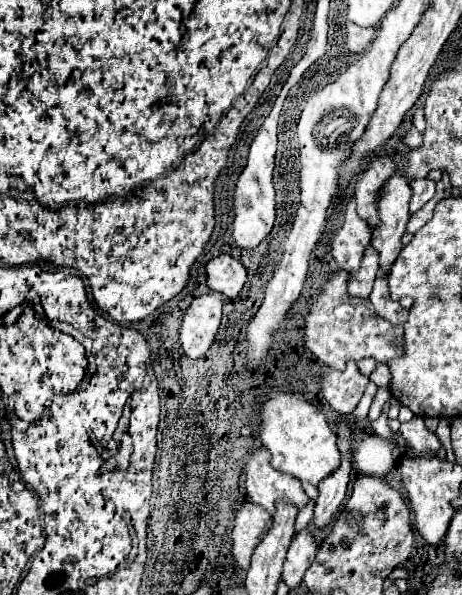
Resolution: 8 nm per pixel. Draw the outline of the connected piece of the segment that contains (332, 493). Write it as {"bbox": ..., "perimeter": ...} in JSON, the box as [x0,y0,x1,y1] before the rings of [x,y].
{"bbox":[313,425,351,529],"perimeter":[[[339,425],[337,429],[337,445],[341,451],[341,467],[327,477],[327,481],[319,483],[319,499],[315,503],[315,515],[313,525],[317,529],[323,529],[329,525],[339,513],[339,509],[345,503],[345,493],[349,485],[349,473],[351,473],[351,429],[347,425]]]}

